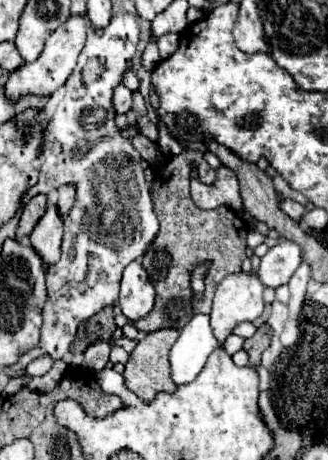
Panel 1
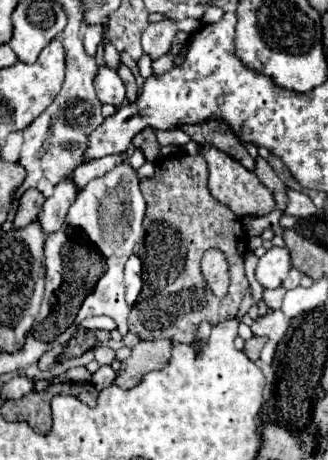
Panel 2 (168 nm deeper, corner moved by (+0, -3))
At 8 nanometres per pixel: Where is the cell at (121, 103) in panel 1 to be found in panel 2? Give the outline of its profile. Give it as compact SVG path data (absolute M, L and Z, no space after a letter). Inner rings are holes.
M98 54L98 74L96 74L96 80L94 80L94 86L96 86L96 94L98 94L98 100L102 104L112 104L112 106L120 106L124 100L126 100L126 88L118 76L116 70L110 70L104 60L102 60L102 54Z

